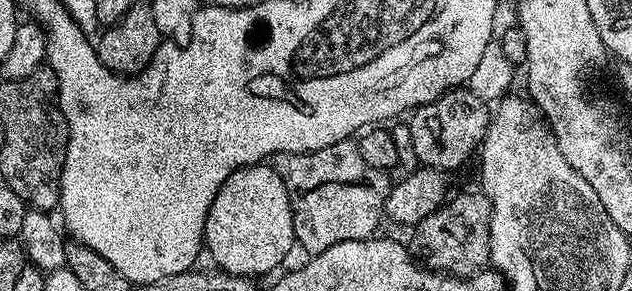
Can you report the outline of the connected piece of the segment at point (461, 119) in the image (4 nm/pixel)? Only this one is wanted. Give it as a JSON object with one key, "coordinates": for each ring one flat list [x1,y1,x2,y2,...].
{"coordinates":[[466,86,453,88,440,98,413,109,408,123,419,165,424,168,437,168,443,174,450,174,453,168,460,167,473,152,475,155,479,151,490,125,491,115,487,101,478,98]]}

